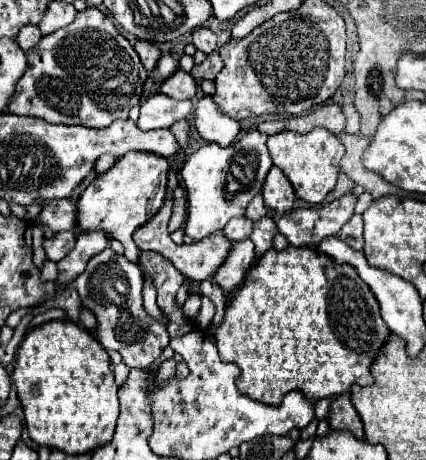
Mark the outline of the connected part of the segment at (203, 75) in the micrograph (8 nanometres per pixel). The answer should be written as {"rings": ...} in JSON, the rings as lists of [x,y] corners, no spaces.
{"rings":[[[213,52],[213,54],[209,54],[209,56],[205,58],[203,64],[193,66],[191,76],[193,76],[197,82],[201,82],[201,80],[215,80],[215,76],[221,72],[221,68],[223,68],[223,62],[221,62],[221,58],[217,58],[217,54]]]}

